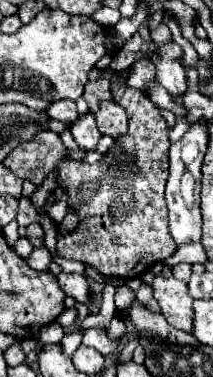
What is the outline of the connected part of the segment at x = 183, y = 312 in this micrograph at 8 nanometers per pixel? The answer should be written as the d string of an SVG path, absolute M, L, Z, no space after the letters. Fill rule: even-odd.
M156 275L152 287L154 287L154 297L160 303L160 311L166 317L166 321L180 331L190 333L194 309L192 309L192 297L188 295L186 289L186 281L174 277L164 279Z

